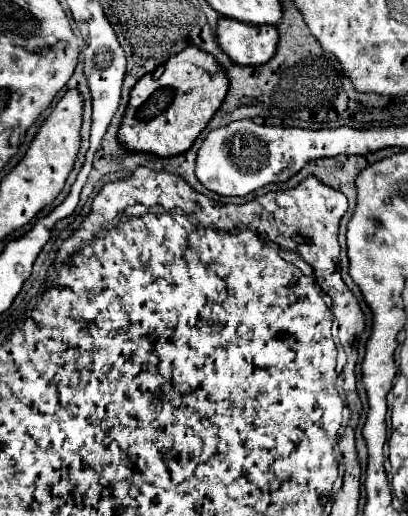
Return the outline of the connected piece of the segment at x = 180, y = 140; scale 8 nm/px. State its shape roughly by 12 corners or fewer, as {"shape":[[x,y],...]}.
{"shape":[[189,45],[137,81],[119,129],[131,151],[183,153],[229,77]]}

